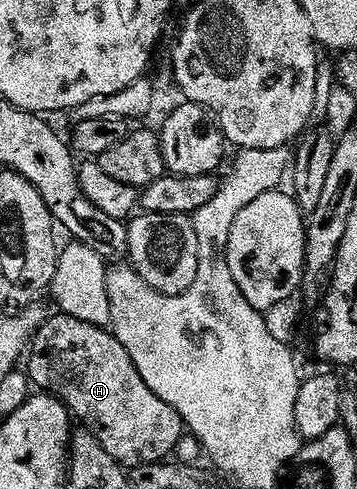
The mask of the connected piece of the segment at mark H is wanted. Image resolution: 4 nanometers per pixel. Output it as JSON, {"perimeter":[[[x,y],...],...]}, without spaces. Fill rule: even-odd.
{"perimeter":[[[54,314],[32,337],[27,351],[27,374],[30,384],[42,392],[61,400],[69,408],[72,418],[78,424],[92,431],[93,436],[115,457],[115,461],[126,469],[139,465],[151,465],[168,460],[176,452],[181,439],[186,438],[185,422],[167,405],[167,401],[159,401],[151,389],[147,389],[147,381],[139,377],[139,369],[135,369],[135,361],[123,349],[123,345],[113,336],[112,330],[96,327],[87,321],[75,321],[70,315]]]}

